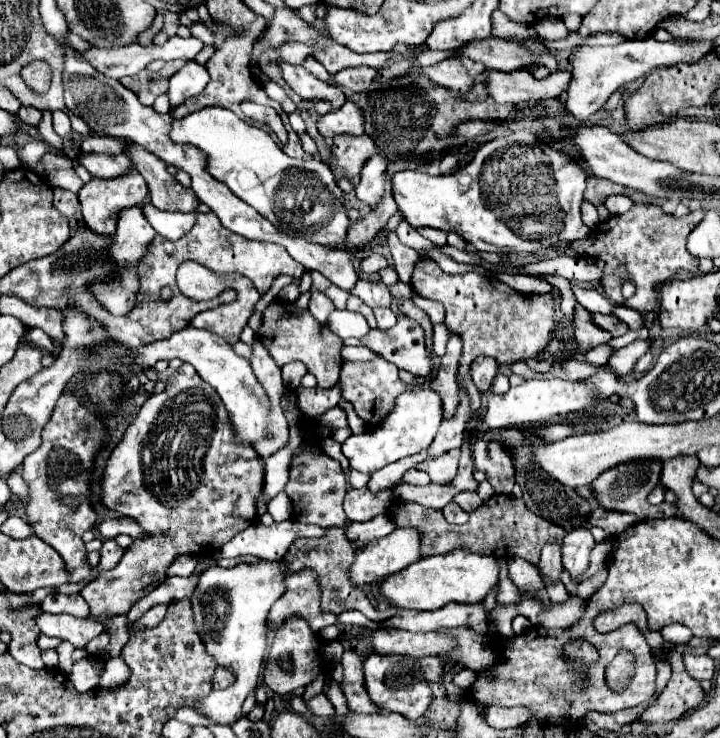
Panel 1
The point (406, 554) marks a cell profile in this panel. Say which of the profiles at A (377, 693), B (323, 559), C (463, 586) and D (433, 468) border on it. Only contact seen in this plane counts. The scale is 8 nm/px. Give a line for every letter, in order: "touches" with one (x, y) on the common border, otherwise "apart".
A: apart
B: touches (348, 569)
C: touches (398, 570)
D: apart

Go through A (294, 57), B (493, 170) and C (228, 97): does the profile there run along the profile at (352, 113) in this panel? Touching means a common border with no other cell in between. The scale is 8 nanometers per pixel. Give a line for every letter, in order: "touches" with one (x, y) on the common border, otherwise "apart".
A: apart
B: apart
C: apart

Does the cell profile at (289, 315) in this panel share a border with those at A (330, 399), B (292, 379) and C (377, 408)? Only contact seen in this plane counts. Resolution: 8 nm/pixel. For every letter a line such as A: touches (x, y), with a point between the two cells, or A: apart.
A: touches (326, 388)
B: touches (297, 360)
C: touches (340, 372)

